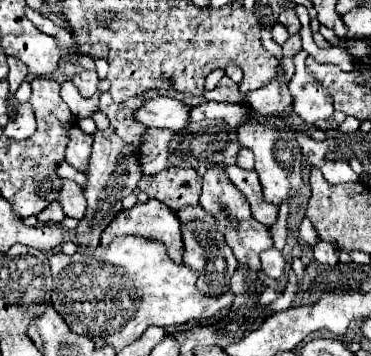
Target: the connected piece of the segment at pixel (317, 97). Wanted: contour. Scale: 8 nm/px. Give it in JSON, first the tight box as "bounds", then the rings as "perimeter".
{"bounds":[290,51,334,125],"perimeter":[[[300,51],[294,57],[296,73],[290,81],[290,93],[296,99],[294,113],[302,117],[304,123],[312,125],[318,119],[330,119],[334,113],[334,105],[332,105],[330,93],[326,97],[326,89],[308,73],[304,61],[306,61],[306,53]]]}

